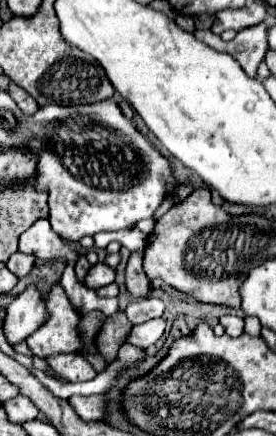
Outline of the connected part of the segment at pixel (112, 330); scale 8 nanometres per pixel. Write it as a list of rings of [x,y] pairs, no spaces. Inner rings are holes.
[[[115,313],[105,319],[95,343],[97,343],[97,351],[105,357],[107,363],[111,363],[117,357],[117,351],[127,341],[131,327],[133,325],[129,323],[125,313]]]

